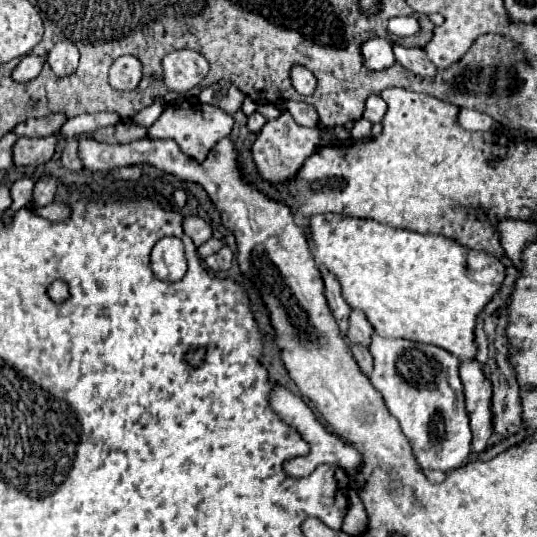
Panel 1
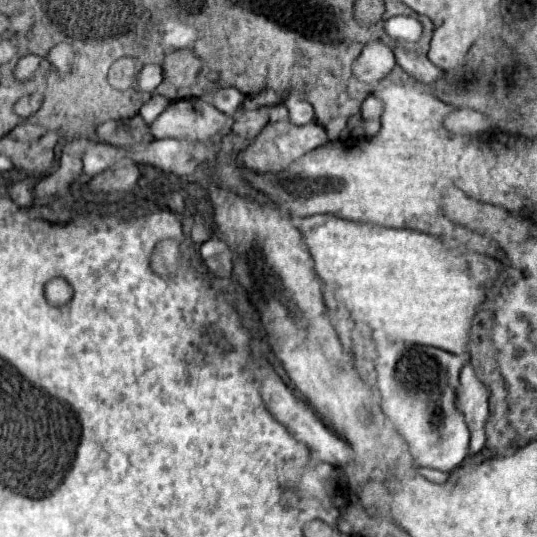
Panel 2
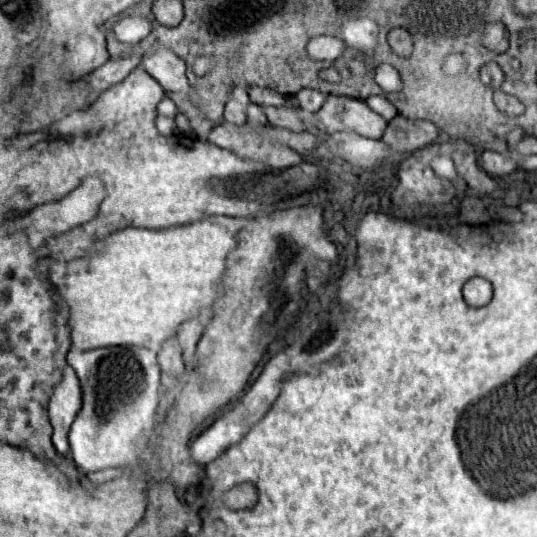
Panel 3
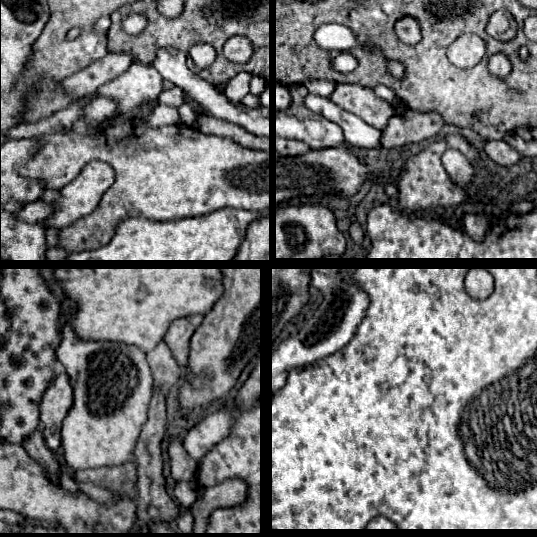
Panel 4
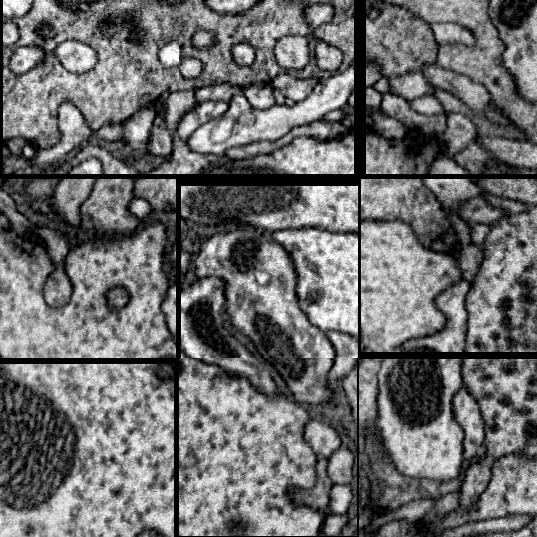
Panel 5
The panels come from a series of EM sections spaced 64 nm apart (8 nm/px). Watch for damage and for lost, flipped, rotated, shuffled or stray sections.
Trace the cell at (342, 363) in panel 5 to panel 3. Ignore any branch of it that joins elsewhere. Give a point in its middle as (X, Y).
(188, 332)

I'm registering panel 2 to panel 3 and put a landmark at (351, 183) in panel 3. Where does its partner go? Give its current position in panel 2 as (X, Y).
(185, 183)

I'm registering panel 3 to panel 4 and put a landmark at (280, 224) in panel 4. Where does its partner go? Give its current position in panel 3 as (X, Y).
(273, 235)

